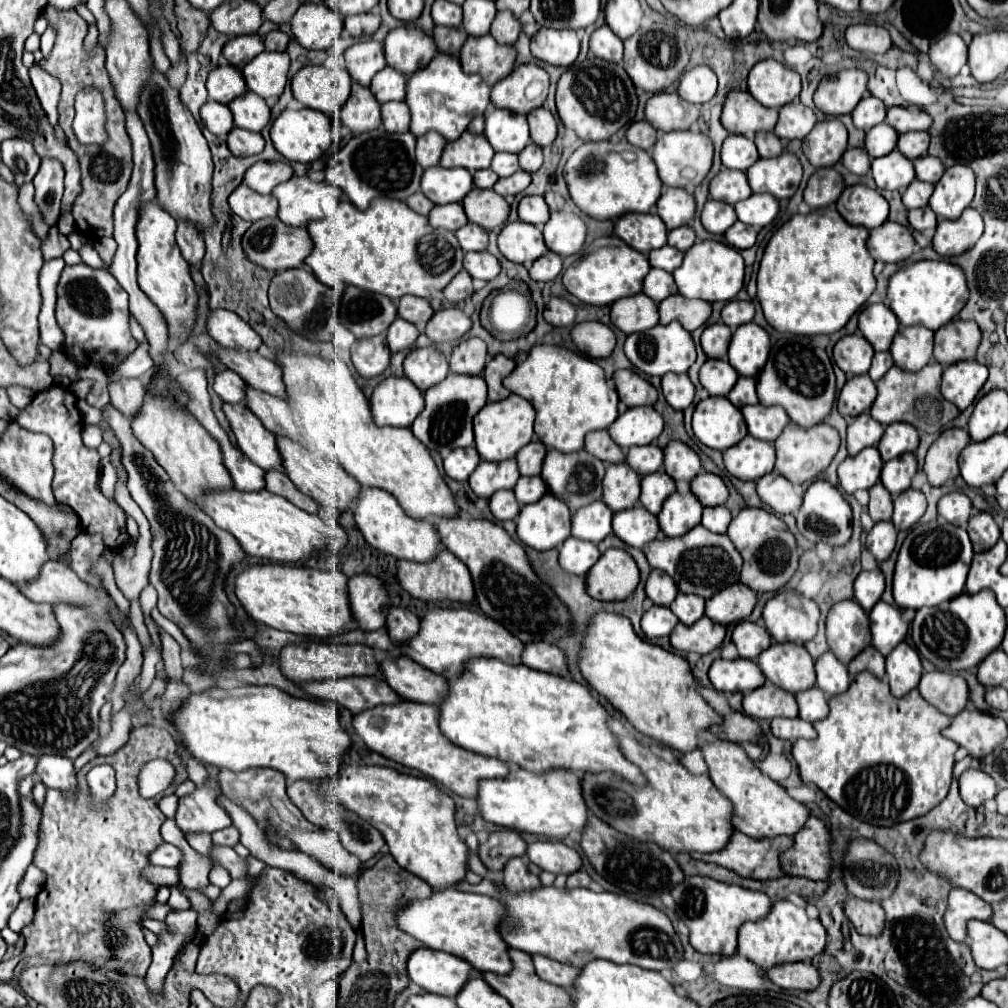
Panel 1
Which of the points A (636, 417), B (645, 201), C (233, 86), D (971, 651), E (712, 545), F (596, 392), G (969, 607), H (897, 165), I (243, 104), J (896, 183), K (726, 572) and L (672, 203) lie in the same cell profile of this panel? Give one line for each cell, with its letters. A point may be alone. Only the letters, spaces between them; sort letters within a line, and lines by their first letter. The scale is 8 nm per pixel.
A
B
C
D G
E K
F
H J
I
L

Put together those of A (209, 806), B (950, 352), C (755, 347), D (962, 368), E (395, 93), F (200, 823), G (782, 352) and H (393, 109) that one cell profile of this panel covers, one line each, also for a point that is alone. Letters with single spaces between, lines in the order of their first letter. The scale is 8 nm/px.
A F
B
C
D
E
G
H

